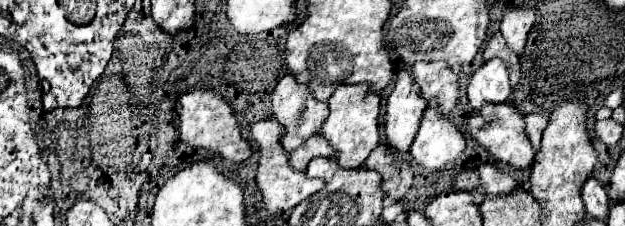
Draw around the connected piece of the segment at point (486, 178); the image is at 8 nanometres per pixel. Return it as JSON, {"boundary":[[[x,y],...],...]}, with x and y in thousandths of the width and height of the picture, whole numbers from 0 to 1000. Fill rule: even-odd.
{"boundary":[[[768,726],[765,735],[768,805],[771,805],[771,850],[774,858],[813,858],[832,832],[832,796],[810,770],[806,752],[794,743],[790,726]]]}

